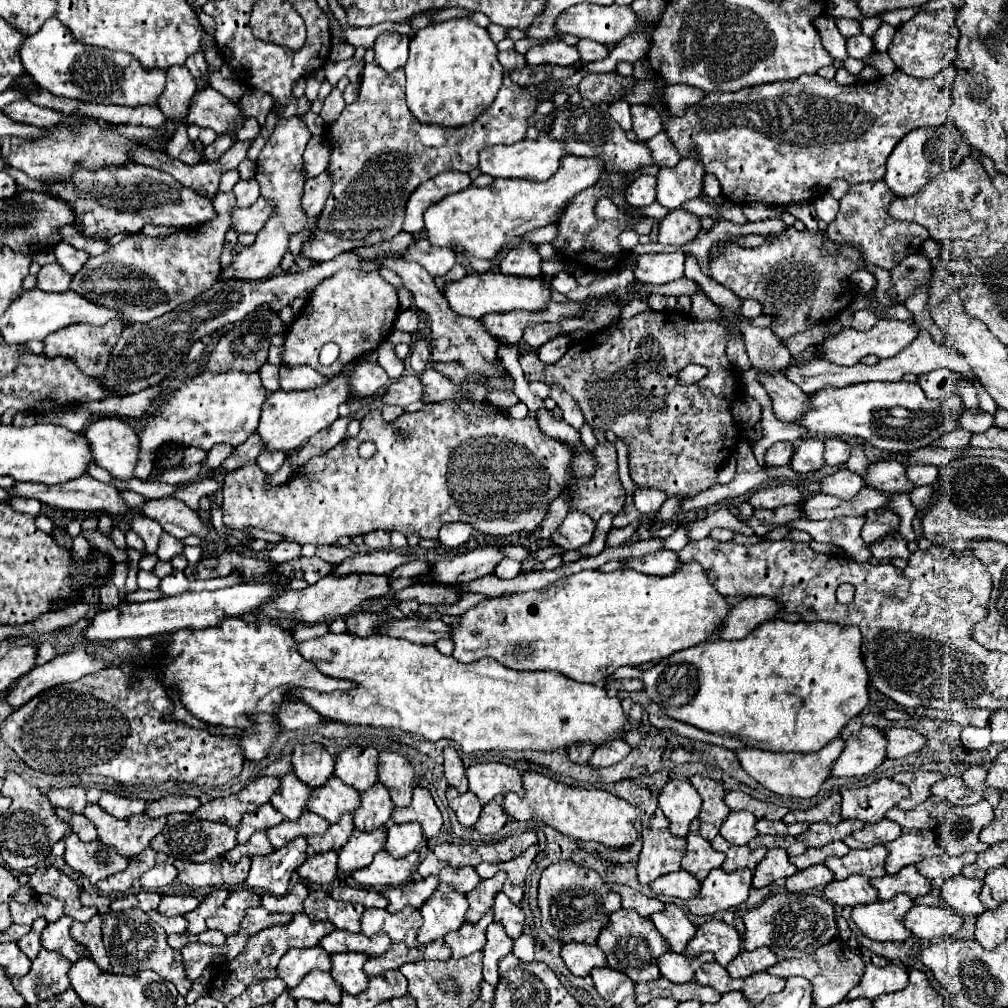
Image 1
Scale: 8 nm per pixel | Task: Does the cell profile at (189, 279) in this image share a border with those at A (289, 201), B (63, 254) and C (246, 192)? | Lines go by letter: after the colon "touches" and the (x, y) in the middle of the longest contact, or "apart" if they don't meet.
A: touches (218, 274)
B: touches (82, 266)
C: touches (235, 198)

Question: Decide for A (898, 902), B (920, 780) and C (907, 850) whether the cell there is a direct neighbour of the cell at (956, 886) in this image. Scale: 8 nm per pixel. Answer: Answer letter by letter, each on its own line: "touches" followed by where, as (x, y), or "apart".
A: apart
B: apart
C: apart

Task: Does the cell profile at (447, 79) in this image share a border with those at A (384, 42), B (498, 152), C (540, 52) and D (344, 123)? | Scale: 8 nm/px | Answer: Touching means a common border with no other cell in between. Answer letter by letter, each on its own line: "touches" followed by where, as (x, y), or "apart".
A: touches (407, 53)
B: apart
C: apart
D: touches (446, 126)

